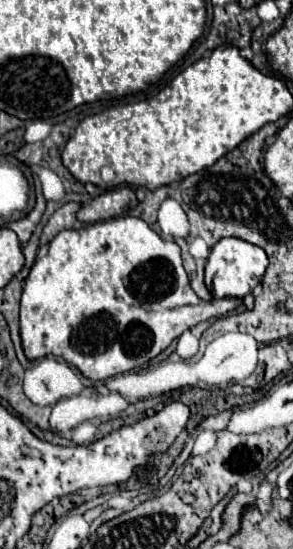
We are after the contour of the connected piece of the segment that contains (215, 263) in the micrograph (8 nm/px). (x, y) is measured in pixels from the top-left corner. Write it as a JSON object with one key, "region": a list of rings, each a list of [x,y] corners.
{"region":[[[225,237],[211,249],[211,255],[205,265],[205,285],[215,299],[245,297],[261,283],[265,269],[267,269],[267,255],[261,247],[237,237]]]}

